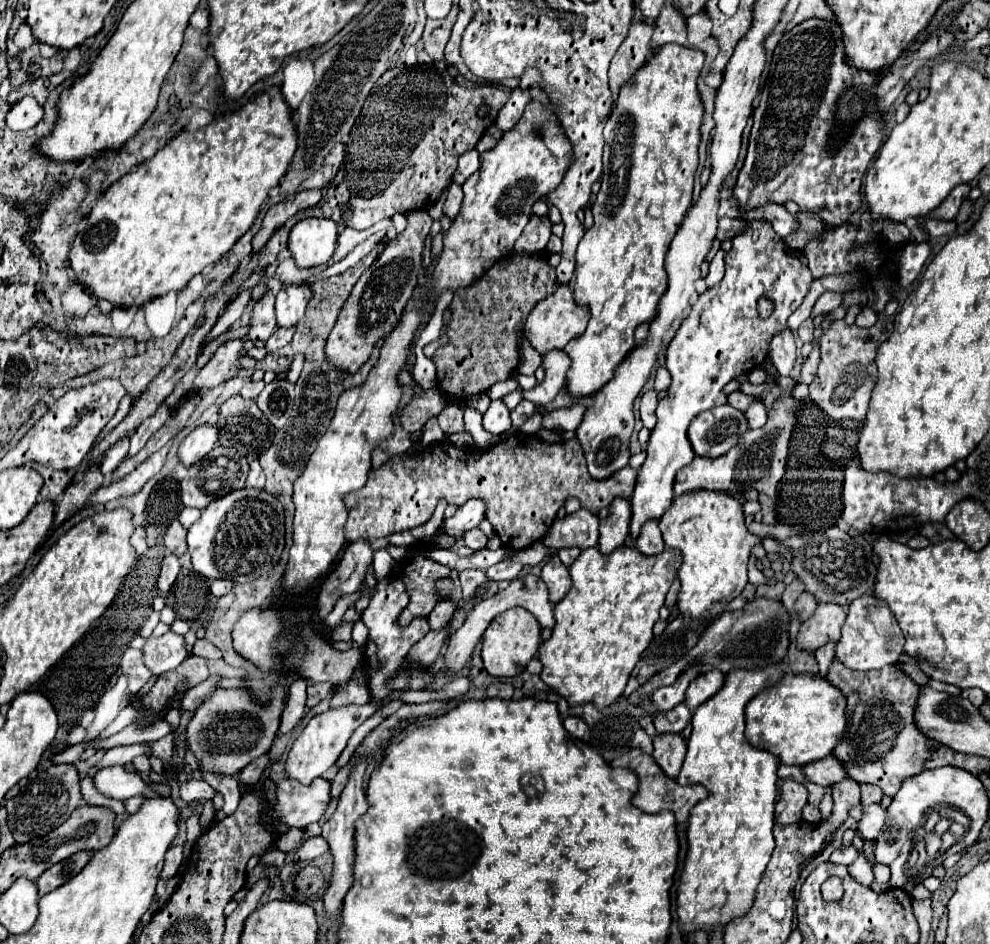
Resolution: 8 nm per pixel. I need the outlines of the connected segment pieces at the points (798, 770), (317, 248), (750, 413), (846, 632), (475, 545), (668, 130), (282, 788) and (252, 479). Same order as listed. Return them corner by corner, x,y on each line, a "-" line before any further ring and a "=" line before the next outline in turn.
780,765
778,767
778,777
780,779
794,779
794,781
798,781
798,783
808,783
806,781
806,775
802,775
802,767
800,765
=
302,219
288,239
292,259
300,269
326,265
336,247
336,223
330,219
=
754,403
754,405
746,411
746,417
748,417
750,429
758,429
758,427
766,425
766,421
768,421
768,413
766,413
766,407
764,407
762,403
=
862,595
848,605
848,617
836,645
836,657
848,669
882,669
884,665
898,663
898,659
904,655
904,641
902,629
898,629
898,621
894,621
890,607
884,601
878,601
874,595
=
472,529
472,531
464,533
464,541
466,541
466,545
468,545
470,549
474,549
474,551
486,549
486,545
488,545
488,537
486,537
480,529
=
664,45
652,55
634,85
626,85
618,95
618,101
604,127
604,173
602,189
592,205
594,225
584,233
576,251
576,281
574,297
578,305
590,307
590,321
582,335
574,337
566,345
566,353
572,359
568,369
568,391
572,395
592,395
606,385
620,361
632,351
634,329
640,323
652,321
656,305
666,291
668,279
664,271
664,255
682,225
686,209
692,205
692,183
698,167
700,127
704,119
704,105
698,91
698,75
702,71
706,53
688,49
684,45
=
282,779
276,791
276,807
274,817
286,823
288,827
308,827
318,823
332,797
330,797
330,781
328,779
314,779
310,785
300,785
292,779
=
258,461
250,463
250,473
248,473
246,485
248,487
256,487
256,489
264,489
264,471
262,471

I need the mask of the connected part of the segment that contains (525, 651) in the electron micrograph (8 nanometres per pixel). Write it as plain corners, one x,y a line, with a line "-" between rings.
514,607
514,609
504,611
502,615
498,615
490,623
490,627
486,629
484,639
482,639
482,659
484,659
486,671
494,677
514,677
514,675
522,673
526,669
526,663
532,657
536,657
536,653
542,645
540,631
542,631
542,627
534,619
534,615
522,607

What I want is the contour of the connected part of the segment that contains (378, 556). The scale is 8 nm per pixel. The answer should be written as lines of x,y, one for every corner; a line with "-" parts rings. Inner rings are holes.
385,549
374,552
372,566
376,579
379,579
377,581
382,581
389,575
388,572
392,569
390,566
393,566
392,563
393,559

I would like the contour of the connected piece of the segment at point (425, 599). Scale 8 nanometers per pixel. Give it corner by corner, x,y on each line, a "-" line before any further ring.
412,549
412,553
396,565
396,577
404,581
410,595
408,607
398,617
398,625
402,627
406,627
416,617
430,615
438,603
434,595
434,583
436,579
450,575
450,567
432,561
428,555
422,555
426,551
430,549

